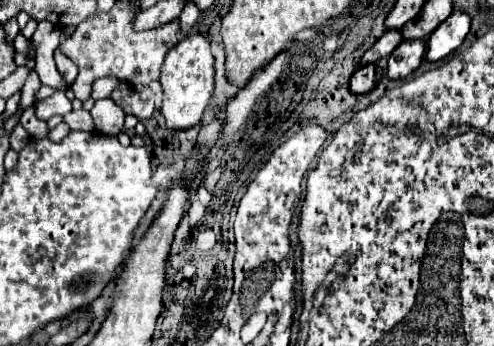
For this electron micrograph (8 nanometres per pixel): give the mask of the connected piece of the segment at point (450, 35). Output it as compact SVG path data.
M452 13L428 39L428 51L426 59L428 61L440 61L452 51L456 51L464 37L468 35L472 25L472 19L468 13Z

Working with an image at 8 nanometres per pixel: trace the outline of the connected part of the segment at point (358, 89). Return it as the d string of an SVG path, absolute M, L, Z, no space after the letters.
M364 65L352 75L350 87L354 93L368 93L376 87L376 83L380 81L382 75L384 75L384 71L378 65Z

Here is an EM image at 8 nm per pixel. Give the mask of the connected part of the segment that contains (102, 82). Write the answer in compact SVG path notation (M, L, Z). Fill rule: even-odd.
M112 77L96 79L94 85L92 85L92 99L98 101L98 99L106 99L106 97L110 97L112 89L114 89L118 83L120 83L120 81L118 81L118 79L112 79Z

